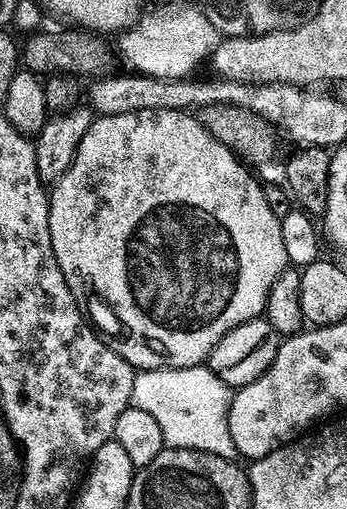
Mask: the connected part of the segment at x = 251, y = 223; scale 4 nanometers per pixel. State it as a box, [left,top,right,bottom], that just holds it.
[47,109,289,371]

